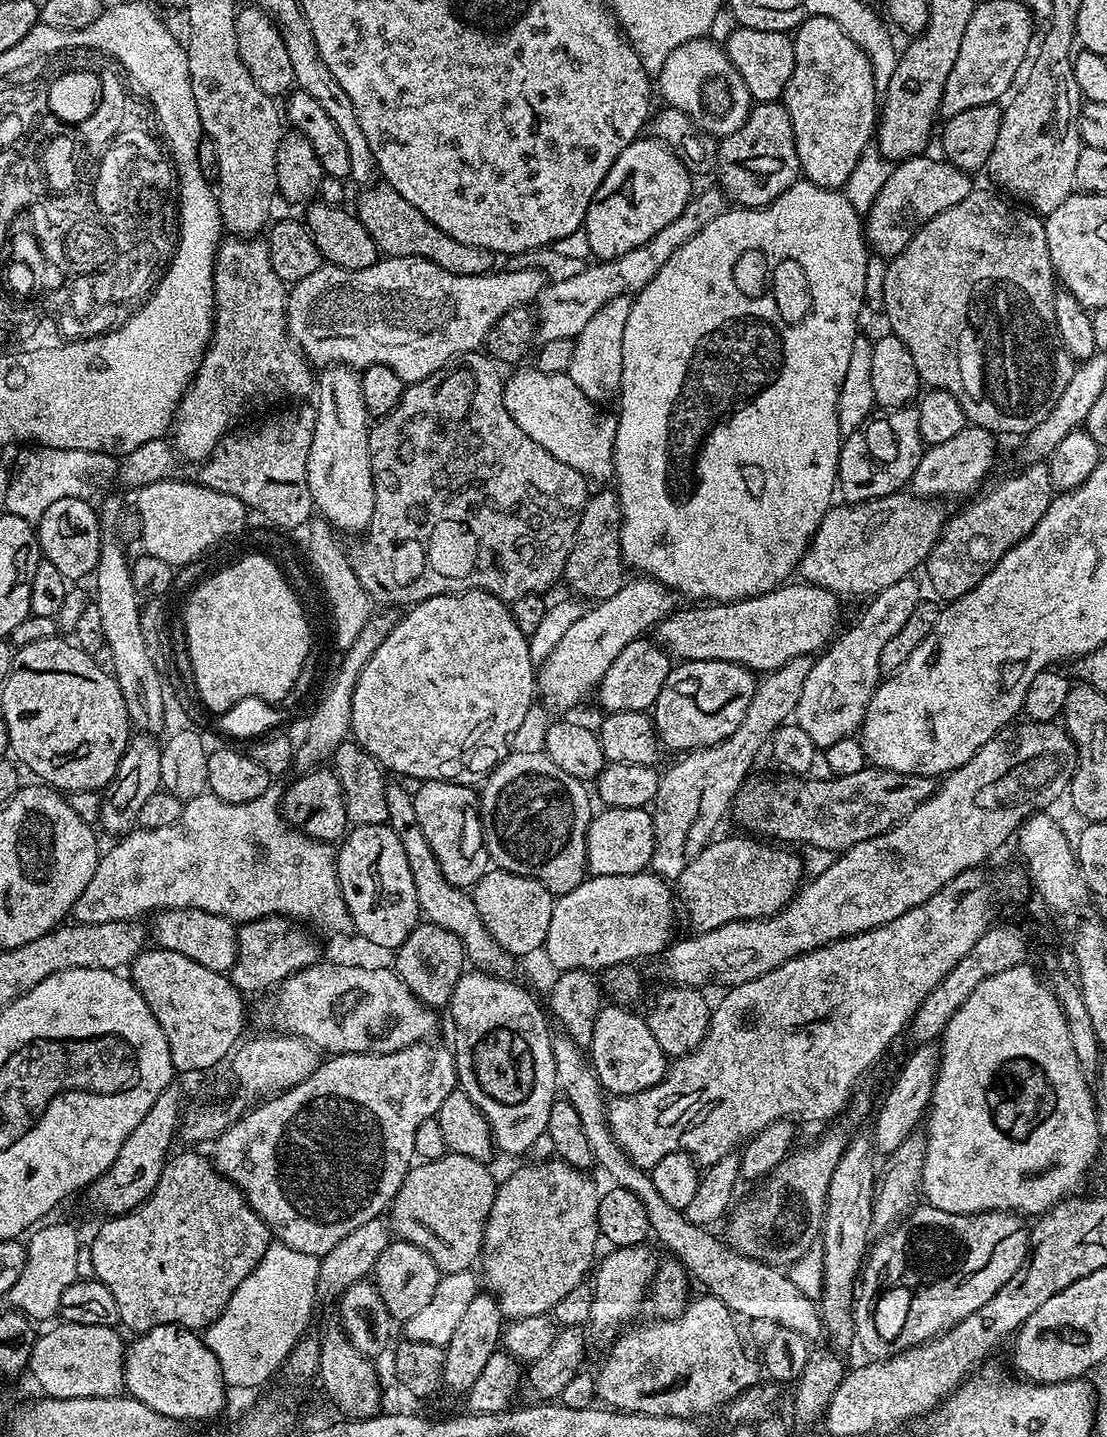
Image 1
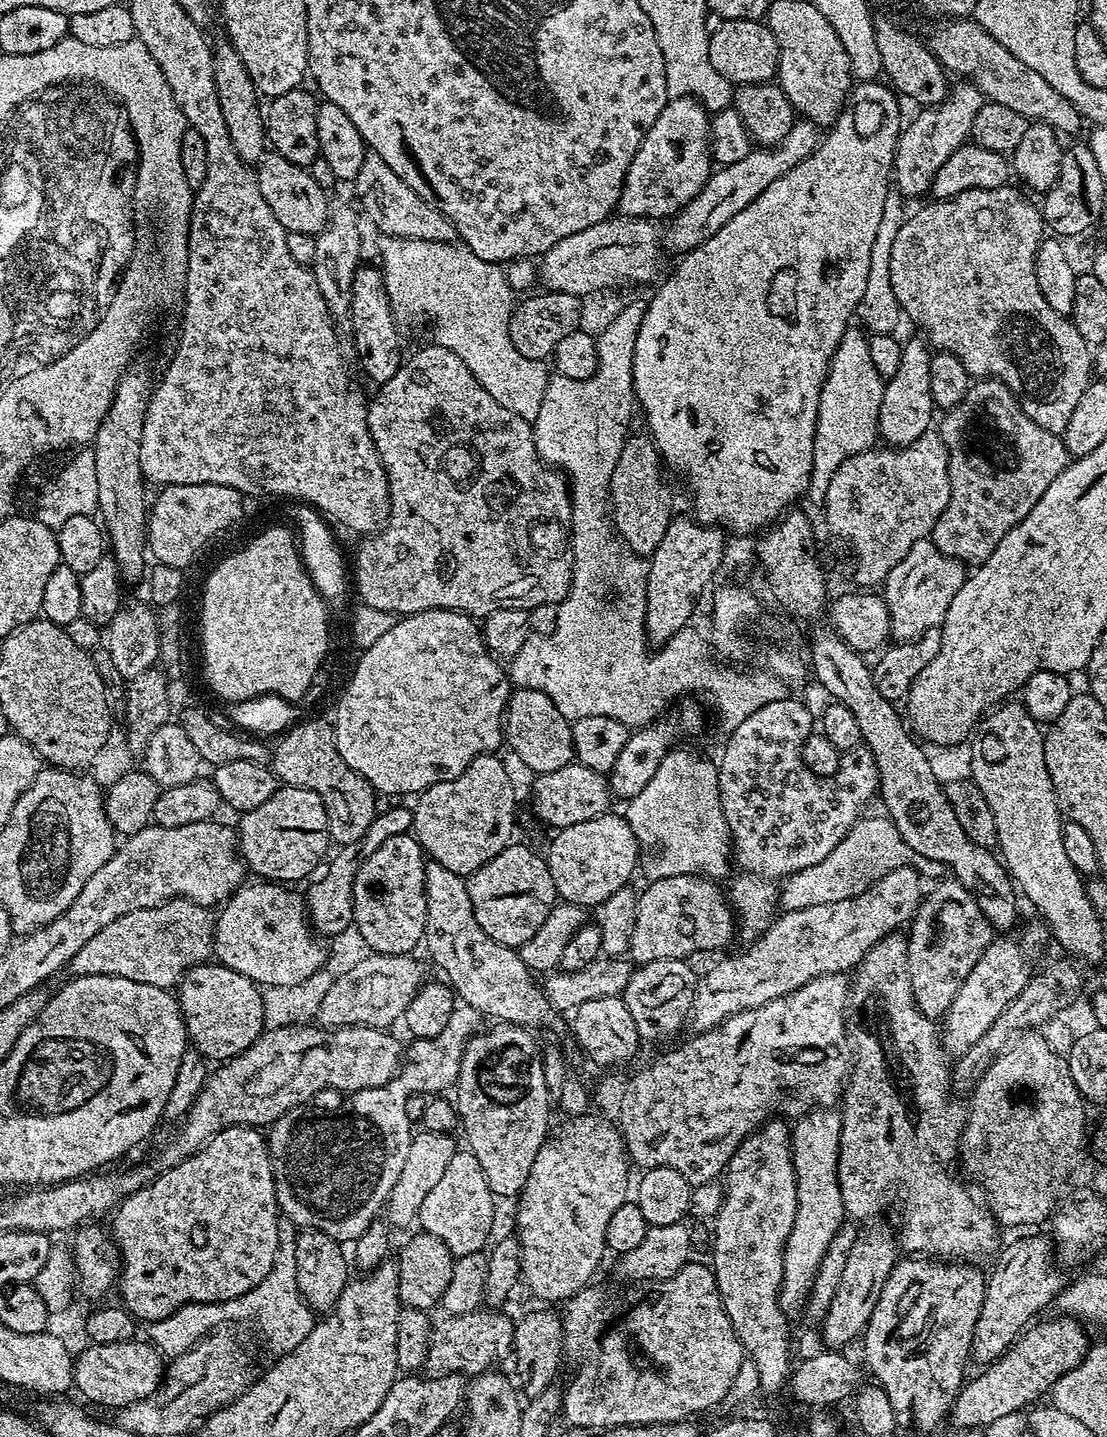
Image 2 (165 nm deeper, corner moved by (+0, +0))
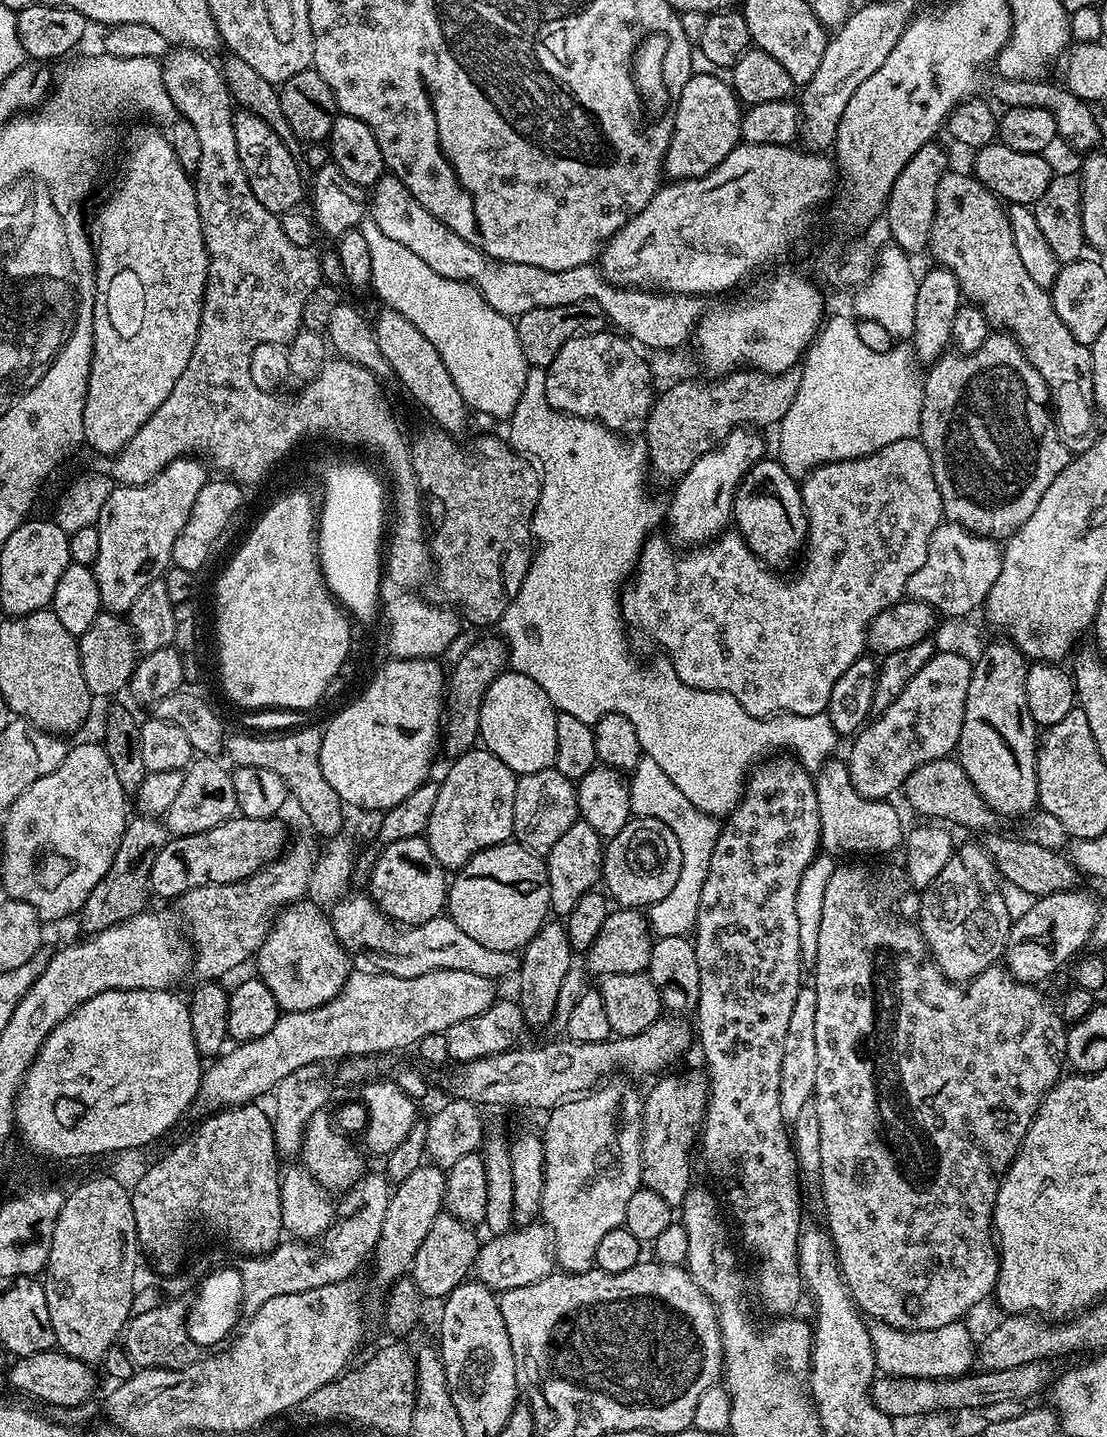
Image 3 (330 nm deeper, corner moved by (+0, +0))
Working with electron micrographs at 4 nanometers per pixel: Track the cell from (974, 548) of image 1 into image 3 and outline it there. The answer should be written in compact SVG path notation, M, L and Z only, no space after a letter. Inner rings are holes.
M989 334L986 342L978 346L978 350L963 354L949 350L935 360L927 369L924 381L924 401L922 402L922 418L920 419L919 440L926 446L926 454L930 454L930 462L934 470L934 482L938 482L938 490L944 507L944 520L962 526L979 536L991 536L993 538L1007 538L1017 532L1024 525L1026 518L1038 510L1038 502L1042 502L1042 494L1050 490L1050 482L1062 474L1062 470L1068 465L1070 449L1056 433L1053 413L1050 411L1050 397L1048 387L1034 370L1034 366L1026 358L1024 351L1018 346L1018 342L1010 334Z

